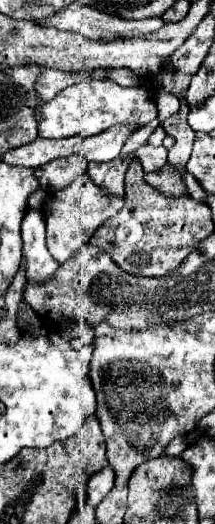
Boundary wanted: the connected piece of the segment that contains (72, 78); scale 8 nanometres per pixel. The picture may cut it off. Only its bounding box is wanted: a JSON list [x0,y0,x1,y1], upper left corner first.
[36,67,82,115]

